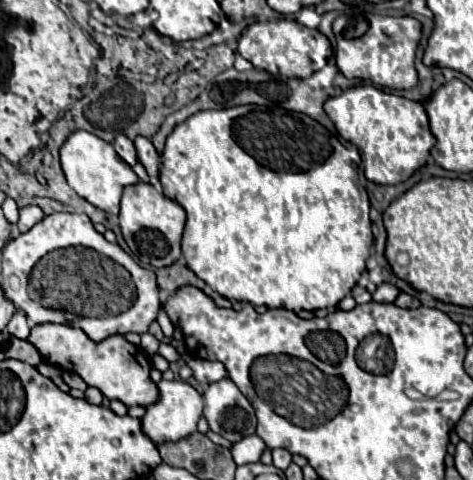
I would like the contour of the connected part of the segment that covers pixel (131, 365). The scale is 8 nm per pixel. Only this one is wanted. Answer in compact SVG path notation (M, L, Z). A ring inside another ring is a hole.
M40 324L32 328L28 340L40 350L48 364L78 374L88 386L96 386L108 400L120 400L126 406L150 406L160 396L156 384L150 380L150 360L136 360L138 348L118 334L96 344L80 328L66 324Z

